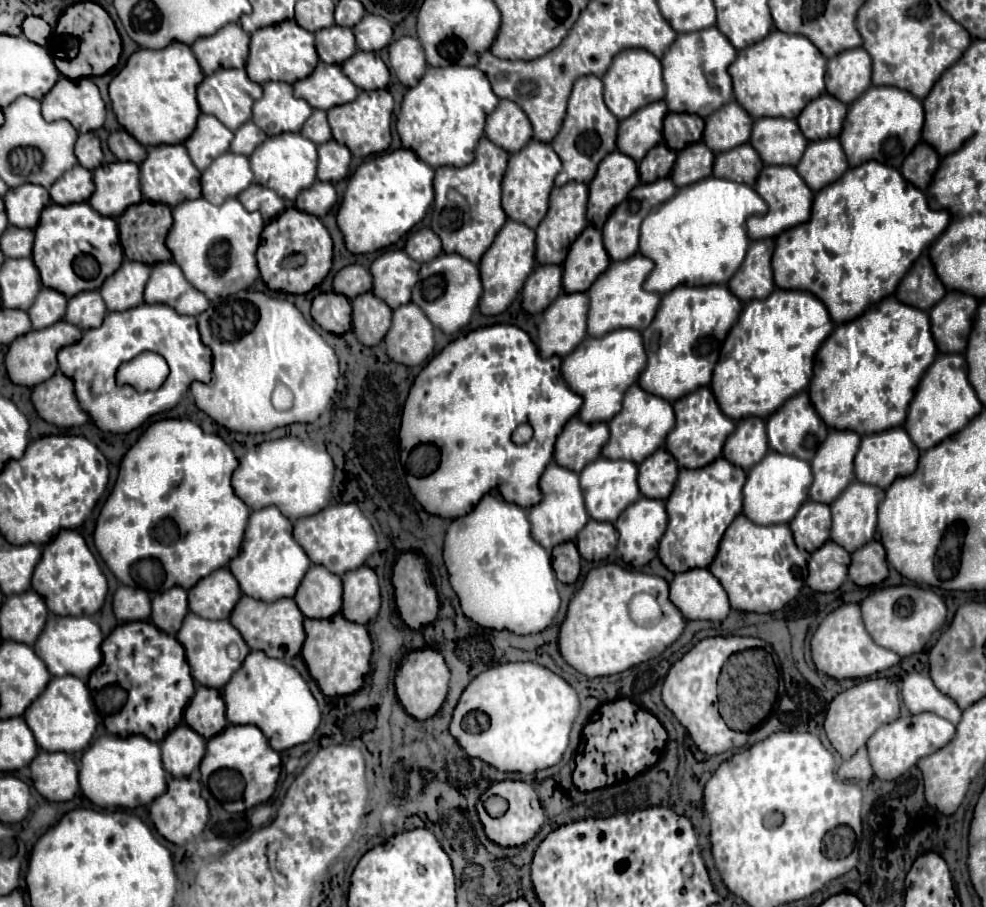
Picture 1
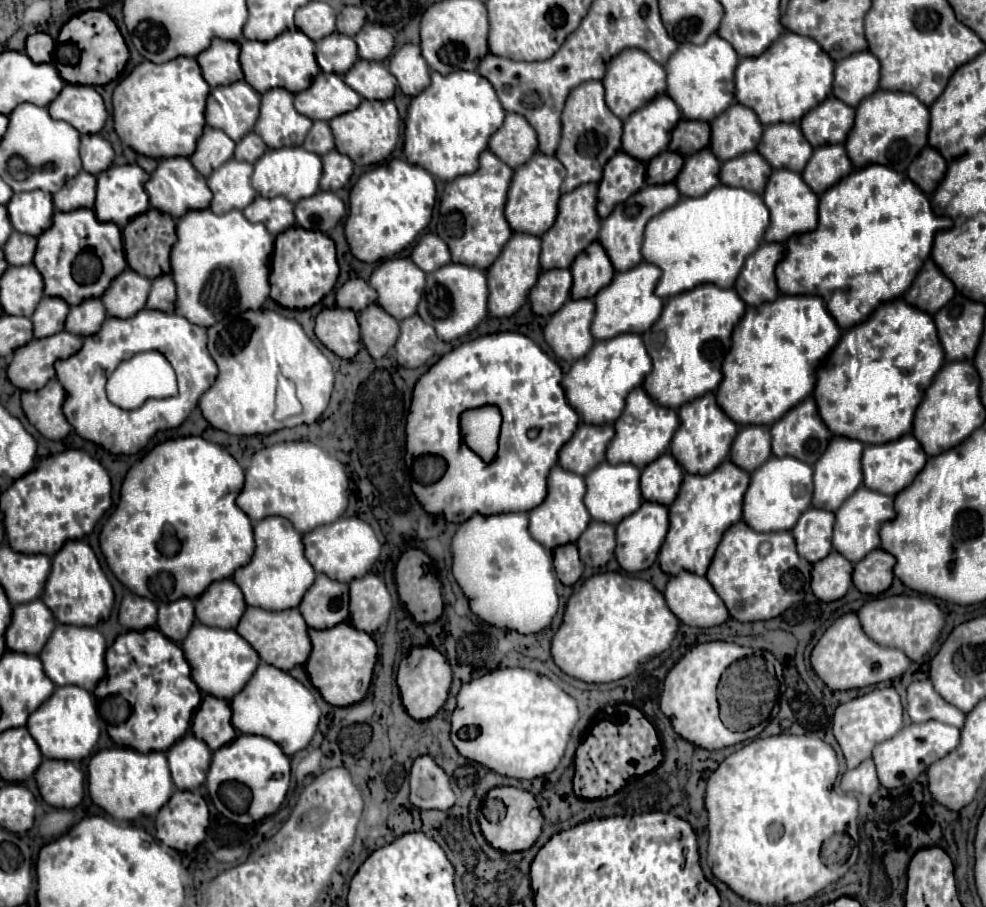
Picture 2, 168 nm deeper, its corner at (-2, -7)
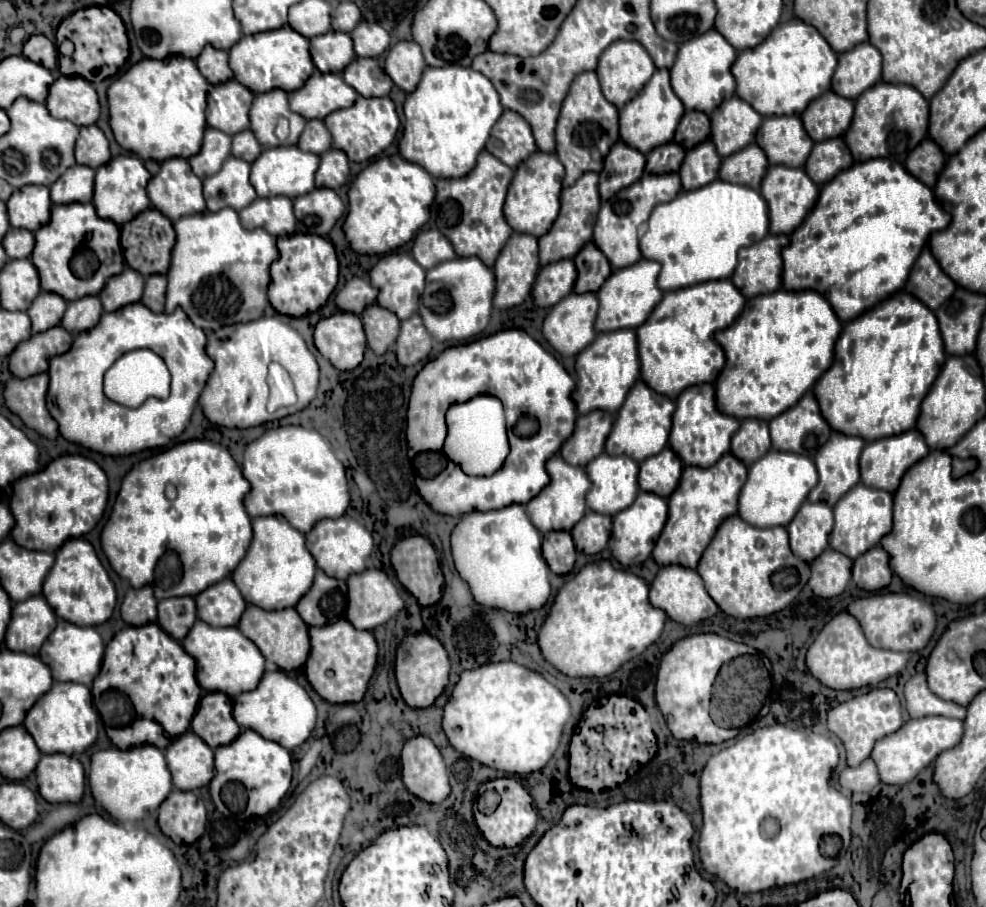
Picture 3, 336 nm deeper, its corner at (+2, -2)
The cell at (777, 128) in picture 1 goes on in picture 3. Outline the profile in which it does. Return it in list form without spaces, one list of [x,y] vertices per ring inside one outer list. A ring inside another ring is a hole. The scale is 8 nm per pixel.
[[[765,117],[761,131],[757,131],[757,145],[765,151],[771,165],[787,165],[787,167],[803,167],[805,159],[809,157],[809,151],[813,149],[813,141],[809,135],[805,135],[805,129],[801,127],[799,117]]]

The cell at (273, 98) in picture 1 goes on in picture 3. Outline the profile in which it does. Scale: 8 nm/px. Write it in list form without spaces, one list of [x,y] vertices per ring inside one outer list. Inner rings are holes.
[[[283,89],[257,93],[253,107],[249,111],[249,117],[251,117],[251,131],[257,135],[257,141],[263,147],[295,145],[303,127],[305,127],[305,119],[289,109],[287,93]],[[281,117],[289,119],[289,125],[291,125],[291,133],[289,133],[289,139],[285,143],[279,141],[275,135],[275,127],[277,127],[277,121]]]

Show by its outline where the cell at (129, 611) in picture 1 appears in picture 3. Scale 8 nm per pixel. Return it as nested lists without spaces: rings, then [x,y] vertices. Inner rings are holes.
[[[151,587],[129,589],[121,603],[121,619],[129,625],[145,625],[157,619],[157,601]]]

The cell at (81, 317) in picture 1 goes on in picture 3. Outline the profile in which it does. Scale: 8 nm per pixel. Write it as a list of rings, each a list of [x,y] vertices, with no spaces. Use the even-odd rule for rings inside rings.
[[[85,297],[77,299],[67,305],[67,311],[61,319],[61,327],[65,327],[69,333],[81,333],[89,327],[95,327],[103,315],[103,307],[99,297]]]

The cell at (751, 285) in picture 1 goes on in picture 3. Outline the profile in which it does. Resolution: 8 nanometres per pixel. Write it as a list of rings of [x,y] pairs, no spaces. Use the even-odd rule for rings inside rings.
[[[767,235],[759,243],[743,247],[739,251],[735,273],[731,277],[733,285],[745,297],[777,291],[781,287],[781,251],[787,245],[787,235]]]

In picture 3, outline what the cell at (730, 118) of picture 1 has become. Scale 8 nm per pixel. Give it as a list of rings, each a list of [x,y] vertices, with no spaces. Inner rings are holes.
[[[733,97],[711,113],[711,141],[721,157],[727,157],[755,141],[761,115],[749,103]]]

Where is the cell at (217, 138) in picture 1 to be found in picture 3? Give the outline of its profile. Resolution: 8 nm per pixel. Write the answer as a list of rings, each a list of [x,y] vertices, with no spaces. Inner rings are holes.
[[[207,127],[201,151],[189,157],[187,161],[193,167],[193,173],[199,179],[205,179],[221,169],[221,163],[225,161],[225,157],[229,157],[229,153],[231,153],[231,135],[219,129]]]

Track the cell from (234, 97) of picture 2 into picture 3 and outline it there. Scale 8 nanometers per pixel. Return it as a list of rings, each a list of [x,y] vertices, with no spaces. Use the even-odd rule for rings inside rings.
[[[237,79],[213,85],[207,99],[207,125],[235,135],[249,127],[249,107],[253,93]]]

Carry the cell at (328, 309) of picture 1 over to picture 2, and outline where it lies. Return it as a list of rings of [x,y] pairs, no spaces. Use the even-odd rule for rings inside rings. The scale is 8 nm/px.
[[[325,308],[317,316],[315,336],[321,340],[323,346],[327,346],[331,352],[345,360],[355,358],[355,354],[361,348],[357,314],[353,310]]]

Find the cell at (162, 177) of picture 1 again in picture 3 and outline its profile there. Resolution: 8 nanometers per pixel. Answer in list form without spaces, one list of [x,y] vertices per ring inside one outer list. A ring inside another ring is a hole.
[[[171,157],[161,163],[161,171],[149,181],[147,195],[151,205],[171,221],[205,211],[203,183],[183,157]]]

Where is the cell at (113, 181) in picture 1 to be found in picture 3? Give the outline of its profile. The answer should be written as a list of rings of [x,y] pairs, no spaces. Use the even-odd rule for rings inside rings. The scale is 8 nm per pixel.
[[[119,155],[119,157],[113,157],[109,163],[101,165],[95,173],[95,195],[93,195],[93,205],[97,209],[97,215],[117,225],[123,225],[129,219],[137,217],[141,211],[149,209],[149,199],[145,193],[149,179],[151,179],[151,173],[137,157]]]

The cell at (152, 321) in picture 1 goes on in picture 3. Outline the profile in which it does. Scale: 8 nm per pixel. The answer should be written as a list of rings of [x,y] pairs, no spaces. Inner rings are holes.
[[[131,303],[125,305],[113,313],[103,313],[97,327],[83,331],[75,337],[73,347],[65,355],[57,355],[51,359],[49,365],[49,393],[47,393],[47,407],[53,415],[53,419],[59,423],[59,431],[67,441],[79,443],[87,449],[105,453],[105,455],[131,455],[139,453],[143,449],[163,447],[171,439],[183,433],[185,425],[189,423],[189,417],[193,413],[193,407],[197,403],[199,393],[203,391],[215,363],[205,355],[205,333],[203,329],[195,327],[191,319],[177,307],[173,313],[153,313],[143,303]],[[133,349],[151,349],[157,355],[163,357],[167,367],[171,369],[171,395],[169,399],[147,399],[141,407],[129,409],[119,403],[113,403],[103,395],[103,369],[109,369],[123,353]]]

